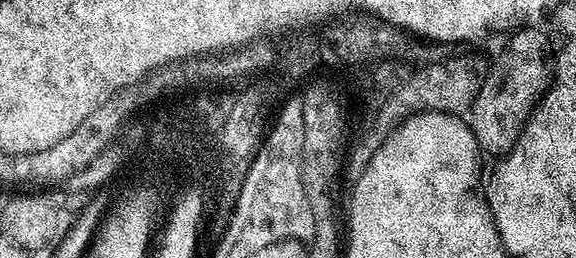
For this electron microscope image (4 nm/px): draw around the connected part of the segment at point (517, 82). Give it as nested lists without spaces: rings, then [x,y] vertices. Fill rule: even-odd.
[[[525,27],[513,32],[509,36],[510,42],[505,42],[503,46],[502,60],[498,61],[493,76],[490,76],[490,80],[479,84],[478,94],[474,96],[474,103],[468,110],[468,124],[478,141],[479,150],[486,152],[487,149],[490,153],[498,153],[494,155],[509,153],[511,147],[518,141],[523,127],[529,121],[535,105],[538,104],[542,94],[549,89],[551,71],[547,68],[547,58],[552,54],[552,47],[550,47],[549,39],[541,33],[542,31],[538,27]]]

